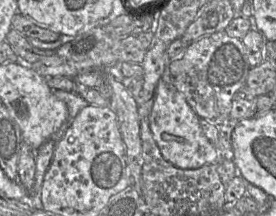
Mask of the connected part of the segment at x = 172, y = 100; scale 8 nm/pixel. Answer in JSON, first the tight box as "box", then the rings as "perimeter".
{"box":[149,79,240,169],"perimeter":[[[161,79],[155,91],[155,100],[149,115],[150,129],[163,158],[180,169],[198,169],[207,164],[216,164],[220,152],[226,152],[226,158],[233,160],[232,133],[240,120],[228,118],[217,125],[219,132],[218,150],[206,138],[200,127],[200,117],[187,103],[184,95],[178,92],[171,83]]]}

